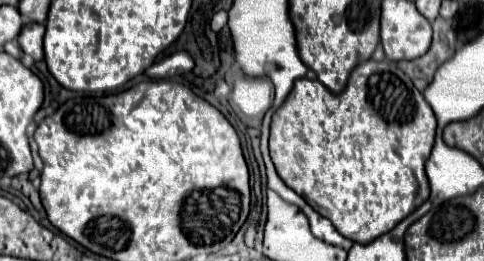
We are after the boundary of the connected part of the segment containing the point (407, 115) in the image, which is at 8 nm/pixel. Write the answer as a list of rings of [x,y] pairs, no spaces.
[[[364,61],[360,65],[354,67],[354,71],[350,73],[348,85],[342,93],[332,93],[328,91],[320,81],[310,81],[310,79],[298,79],[290,91],[290,95],[286,97],[286,101],[280,105],[280,109],[274,111],[272,115],[272,123],[270,123],[270,157],[276,165],[278,175],[282,177],[282,181],[294,189],[300,197],[306,199],[306,203],[318,211],[322,217],[330,219],[332,225],[336,225],[336,229],[348,237],[354,243],[370,243],[374,241],[374,237],[380,237],[382,233],[388,233],[398,221],[402,221],[406,215],[410,215],[416,207],[420,207],[428,195],[428,179],[424,173],[424,163],[432,151],[434,145],[434,135],[436,135],[436,117],[434,111],[430,109],[430,105],[426,103],[424,95],[412,85],[412,81],[406,77],[406,73],[402,73],[398,69],[396,63],[392,61]]]

